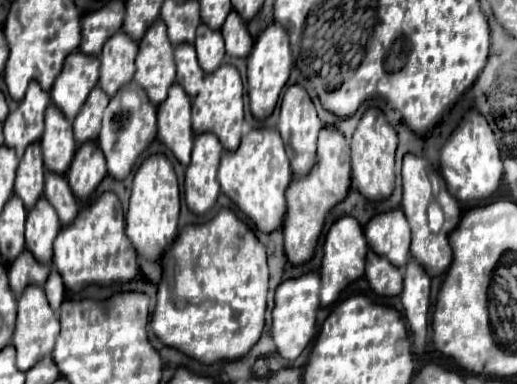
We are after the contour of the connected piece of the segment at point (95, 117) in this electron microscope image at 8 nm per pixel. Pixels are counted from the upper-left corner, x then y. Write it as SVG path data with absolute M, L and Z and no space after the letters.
M95 87L93 93L89 93L81 113L73 121L77 145L83 145L87 141L97 141L101 131L101 117L107 103L109 103L109 97L99 87Z

